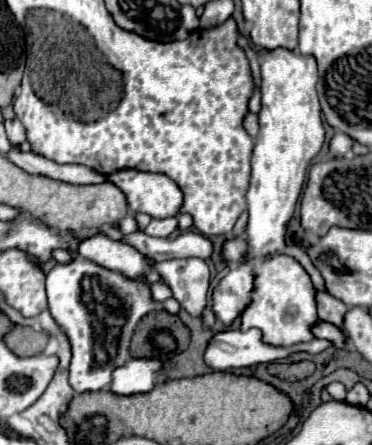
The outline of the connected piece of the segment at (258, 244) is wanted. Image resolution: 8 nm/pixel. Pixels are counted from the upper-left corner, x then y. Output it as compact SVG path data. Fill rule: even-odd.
M284 48L278 50L260 50L260 66L262 66L262 110L258 114L260 120L260 132L252 150L252 178L250 178L250 188L246 194L246 202L248 202L248 242L250 242L250 252L246 262L242 262L236 270L230 270L226 274L226 278L220 282L220 286L214 290L214 310L218 314L218 320L224 324L230 324L232 320L236 320L242 312L242 308L246 306L250 292L252 292L252 270L254 264L262 258L268 258L272 254L285 253L295 258L309 274L312 282L326 292L324 288L324 280L320 276L317 268L312 266L312 261L306 254L305 250L297 245L287 245L284 242L286 238L286 224L294 212L296 200L302 192L304 186L304 178L306 178L306 168L310 164L310 160L320 152L322 144L324 144L324 126L322 126L322 112L320 112L320 104L318 104L318 96L316 96L316 80L318 80L318 70L316 70L316 62L310 56L302 56L298 52L290 52Z

